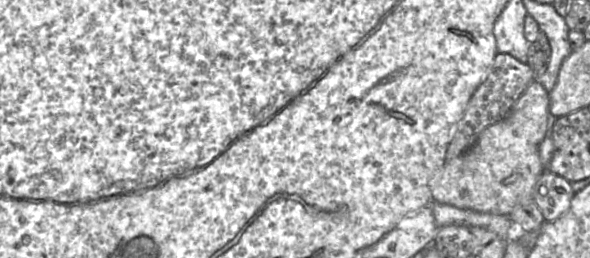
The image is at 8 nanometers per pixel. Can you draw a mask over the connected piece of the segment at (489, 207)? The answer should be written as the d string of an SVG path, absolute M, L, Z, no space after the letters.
M533 80L513 105L510 113L502 120L488 126L468 151L447 161L445 154L444 167L434 181L432 190L434 202L461 209L509 216L516 205L534 200L534 187L545 171L539 147L547 132L548 118L549 93L539 81Z

